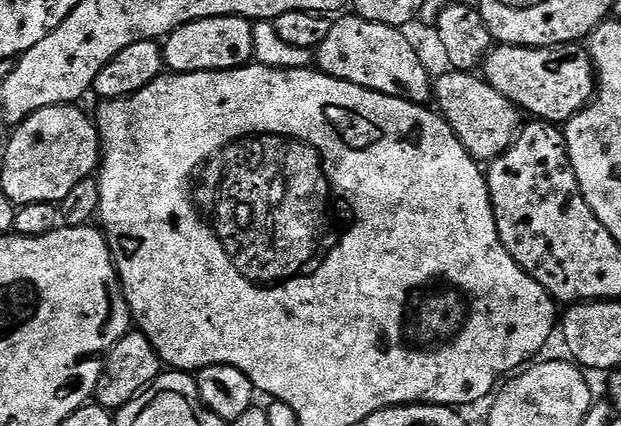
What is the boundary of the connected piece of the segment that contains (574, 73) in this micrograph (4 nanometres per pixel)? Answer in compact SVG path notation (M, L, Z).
M580 42L558 47L494 46L485 56L483 78L526 116L554 125L564 125L576 117L593 102L597 90L593 58Z

